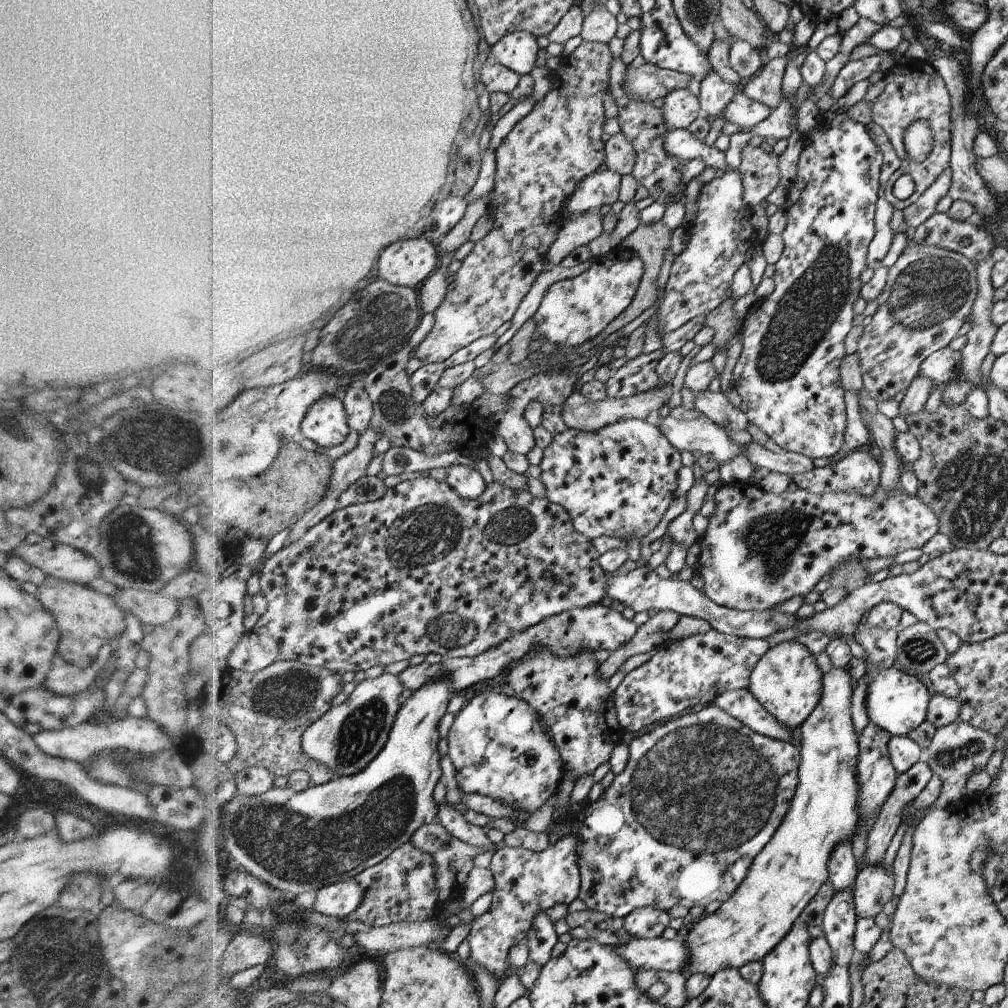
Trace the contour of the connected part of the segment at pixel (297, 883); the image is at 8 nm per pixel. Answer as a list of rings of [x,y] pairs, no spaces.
[[[450,678],[434,680],[428,686],[424,686],[422,690],[415,691],[404,703],[403,709],[400,710],[398,722],[396,722],[396,726],[392,730],[391,737],[383,753],[364,772],[360,772],[360,774],[335,777],[326,784],[313,784],[308,790],[302,792],[298,792],[294,787],[289,785],[285,788],[273,788],[266,794],[258,796],[235,795],[228,792],[220,800],[222,814],[216,831],[211,838],[211,841],[218,846],[219,854],[233,865],[243,868],[250,872],[250,874],[255,874],[256,878],[260,878],[262,882],[267,882],[270,886],[276,887],[280,892],[292,898],[300,896],[304,892],[312,892],[312,890],[320,891],[327,886],[354,879],[370,867],[384,862],[384,860],[391,857],[401,846],[410,843],[423,826],[438,821],[441,807],[434,800],[434,790],[438,788],[440,780],[443,781],[442,774],[444,774],[442,764],[440,764],[440,758],[442,758],[442,754],[440,754],[440,722],[448,714],[448,706],[450,706],[450,700],[452,700],[454,695],[455,692],[452,690],[452,680]]]

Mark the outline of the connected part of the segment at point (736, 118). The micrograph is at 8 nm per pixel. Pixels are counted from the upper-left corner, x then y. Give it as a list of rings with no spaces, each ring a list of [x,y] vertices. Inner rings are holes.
[[[739,89],[732,100],[726,104],[721,116],[745,130],[751,130],[759,122],[768,118],[770,113],[771,110],[768,106],[748,98],[742,89]]]

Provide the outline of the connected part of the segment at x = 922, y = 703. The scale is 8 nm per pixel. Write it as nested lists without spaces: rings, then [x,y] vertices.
[[[897,665],[884,670],[870,670],[865,675],[868,678],[866,710],[870,722],[882,730],[887,730],[891,735],[904,736],[927,720],[930,692],[917,676],[910,676]]]

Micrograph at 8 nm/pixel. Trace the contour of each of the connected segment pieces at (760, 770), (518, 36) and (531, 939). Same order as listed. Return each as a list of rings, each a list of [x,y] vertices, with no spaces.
[[[714,702],[699,712],[674,717],[651,732],[634,738],[629,744],[629,758],[625,769],[615,776],[612,784],[604,790],[600,798],[594,802],[586,801],[574,806],[571,815],[567,817],[571,834],[580,839],[578,862],[579,870],[582,872],[580,900],[590,910],[608,914],[613,919],[627,917],[635,909],[643,909],[648,905],[670,910],[672,906],[678,904],[690,909],[692,906],[706,906],[710,902],[726,902],[736,892],[740,882],[746,878],[754,857],[770,842],[774,831],[778,830],[776,825],[788,812],[798,786],[798,767],[801,760],[802,751],[797,744],[768,738],[767,735],[752,731],[750,727],[740,722],[740,719],[728,714],[723,707],[719,707]]]
[[[516,31],[507,34],[502,41],[496,42],[490,50],[493,52],[494,60],[502,66],[507,66],[516,74],[528,74],[536,67],[538,58],[537,37],[526,31]]]
[[[546,912],[536,914],[532,928],[528,930],[529,960],[538,964],[541,968],[550,960],[552,948],[558,942],[558,934],[554,929],[554,922],[546,915]]]

